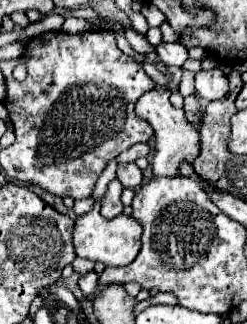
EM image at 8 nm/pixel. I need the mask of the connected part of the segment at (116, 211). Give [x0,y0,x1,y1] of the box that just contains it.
[100,179,124,219]

